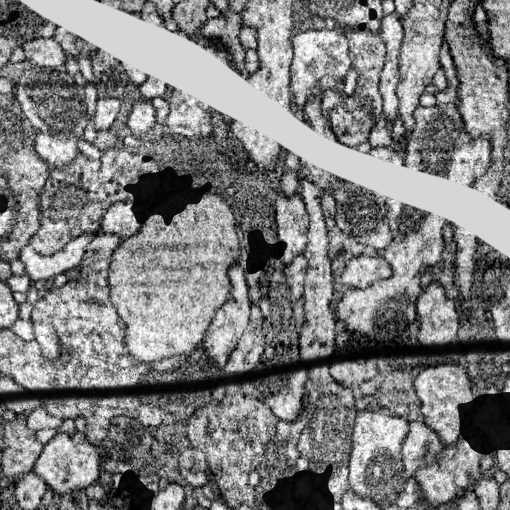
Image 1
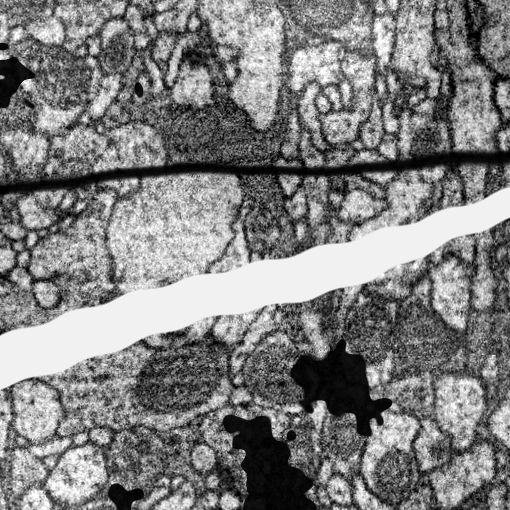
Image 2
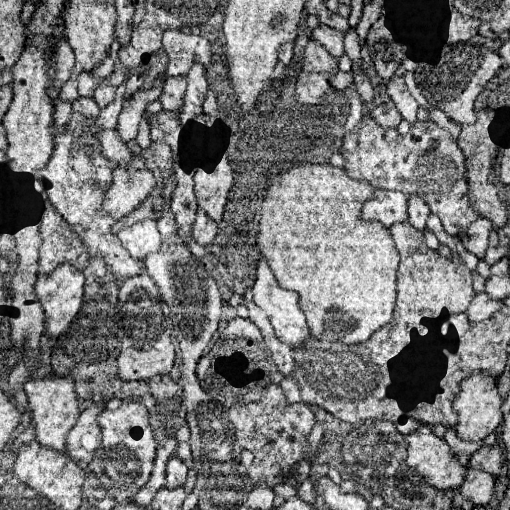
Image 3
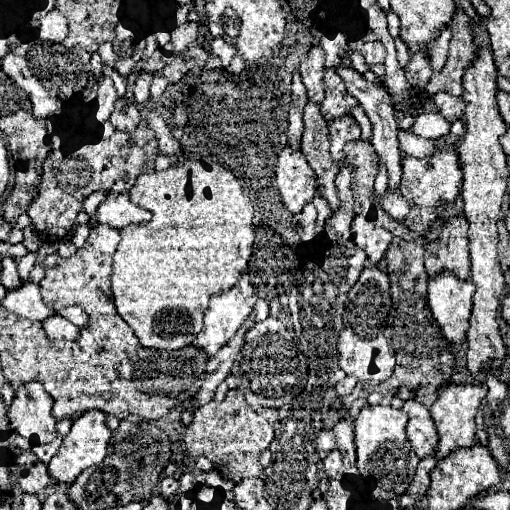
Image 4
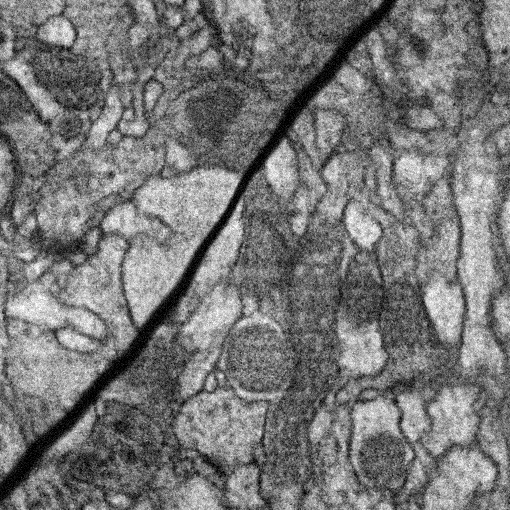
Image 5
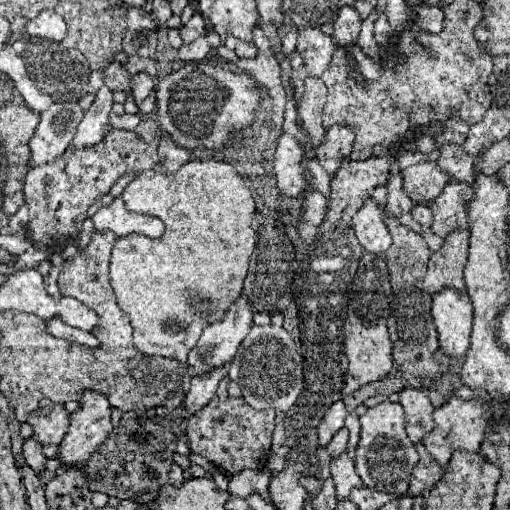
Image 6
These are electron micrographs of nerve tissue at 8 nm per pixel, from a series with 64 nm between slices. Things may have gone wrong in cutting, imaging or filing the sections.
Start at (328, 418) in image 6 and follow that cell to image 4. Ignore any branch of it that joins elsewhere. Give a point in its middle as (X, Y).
(325, 443)

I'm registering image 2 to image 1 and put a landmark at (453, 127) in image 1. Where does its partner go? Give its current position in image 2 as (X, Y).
(442, 131)

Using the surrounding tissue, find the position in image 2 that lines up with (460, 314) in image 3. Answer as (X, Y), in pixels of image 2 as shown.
(41, 282)

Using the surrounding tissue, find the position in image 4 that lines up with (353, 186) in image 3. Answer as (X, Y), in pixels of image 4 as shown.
(156, 186)

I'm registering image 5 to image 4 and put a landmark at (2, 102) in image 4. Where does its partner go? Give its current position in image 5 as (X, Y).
(9, 108)

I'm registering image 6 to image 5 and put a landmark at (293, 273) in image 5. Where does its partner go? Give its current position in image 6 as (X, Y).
(302, 280)

